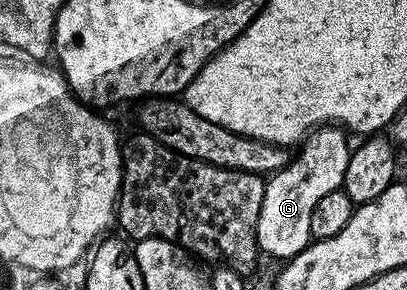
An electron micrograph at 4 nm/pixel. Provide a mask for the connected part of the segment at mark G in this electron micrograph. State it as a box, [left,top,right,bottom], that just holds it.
[256,125,352,261]

